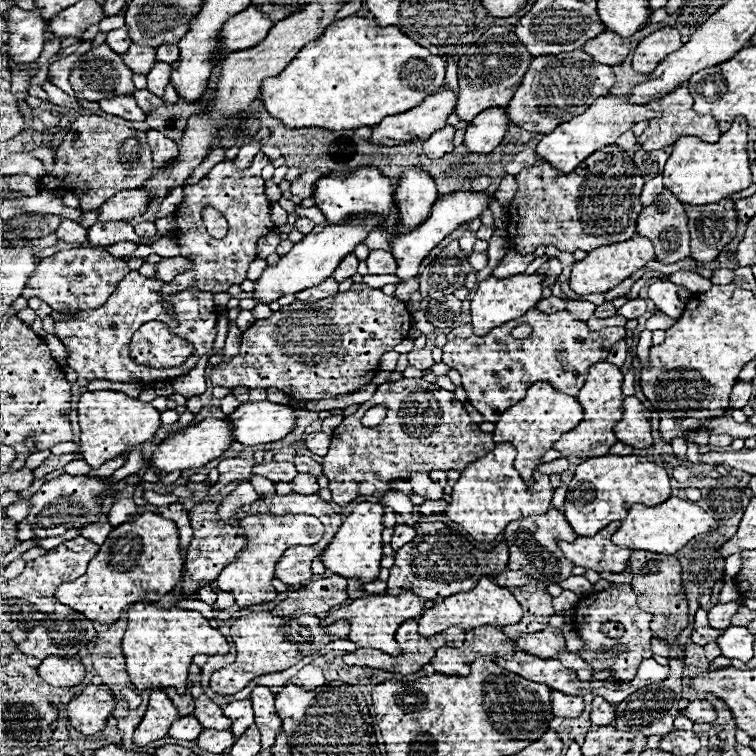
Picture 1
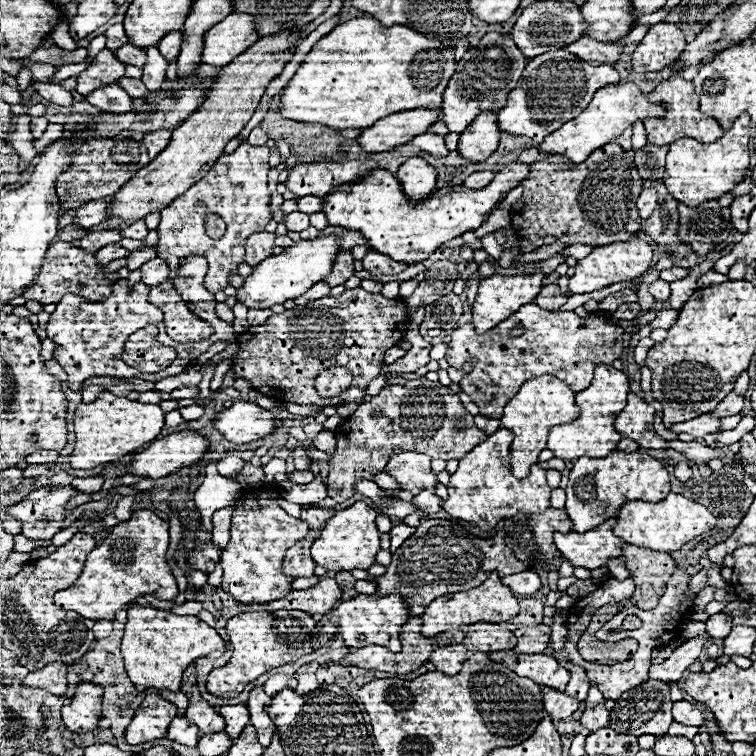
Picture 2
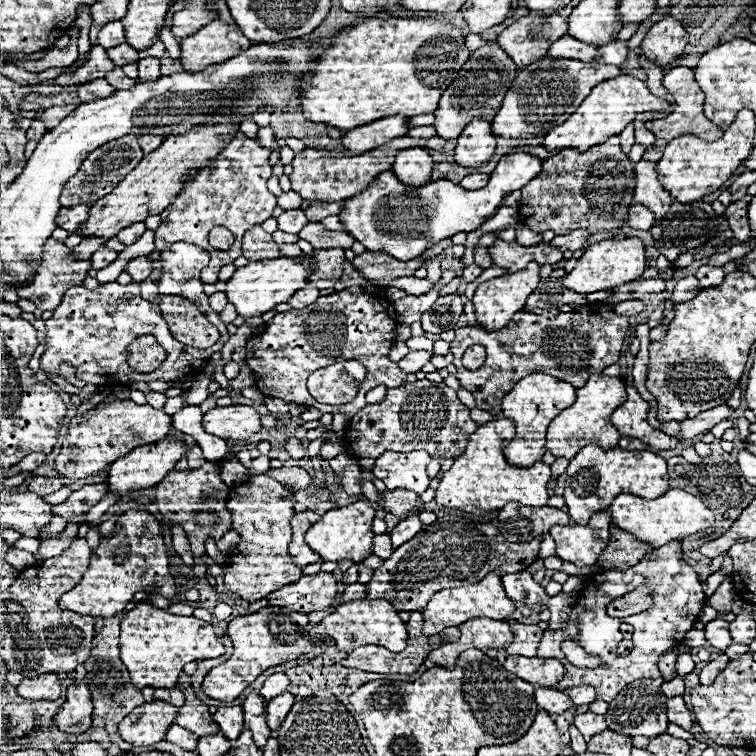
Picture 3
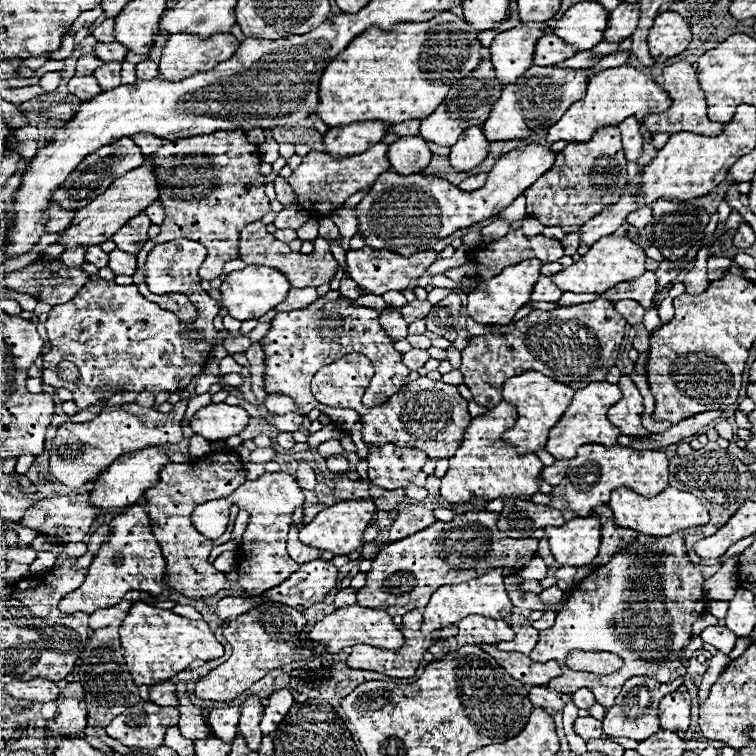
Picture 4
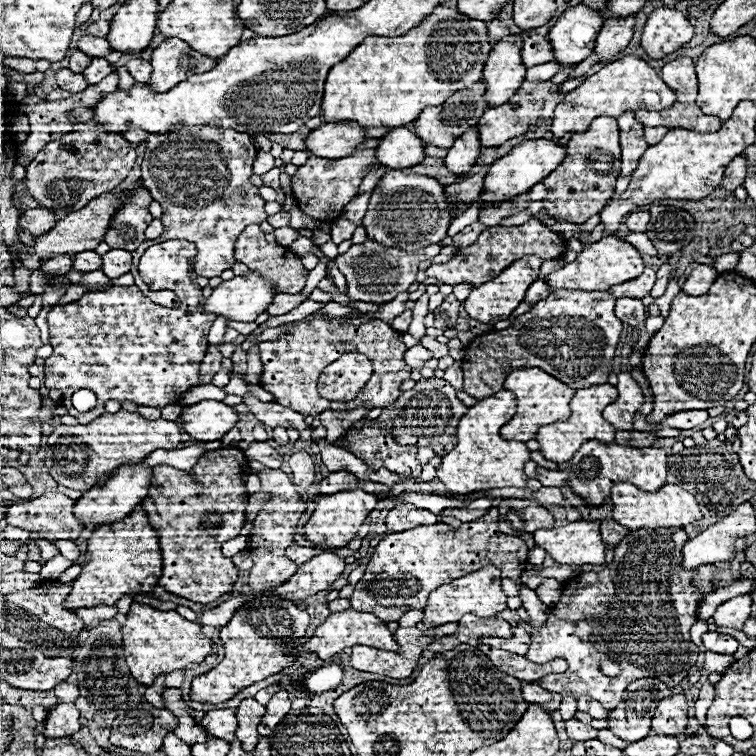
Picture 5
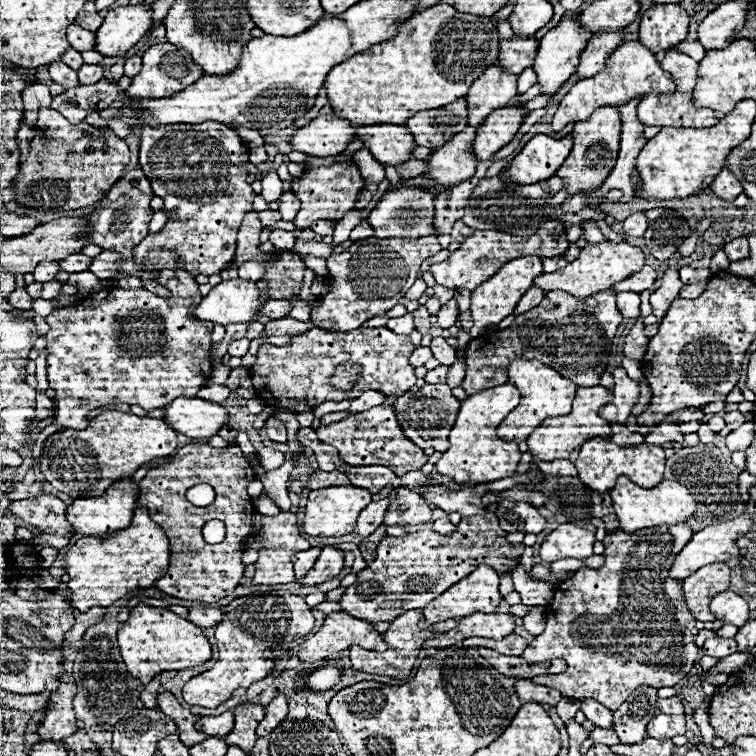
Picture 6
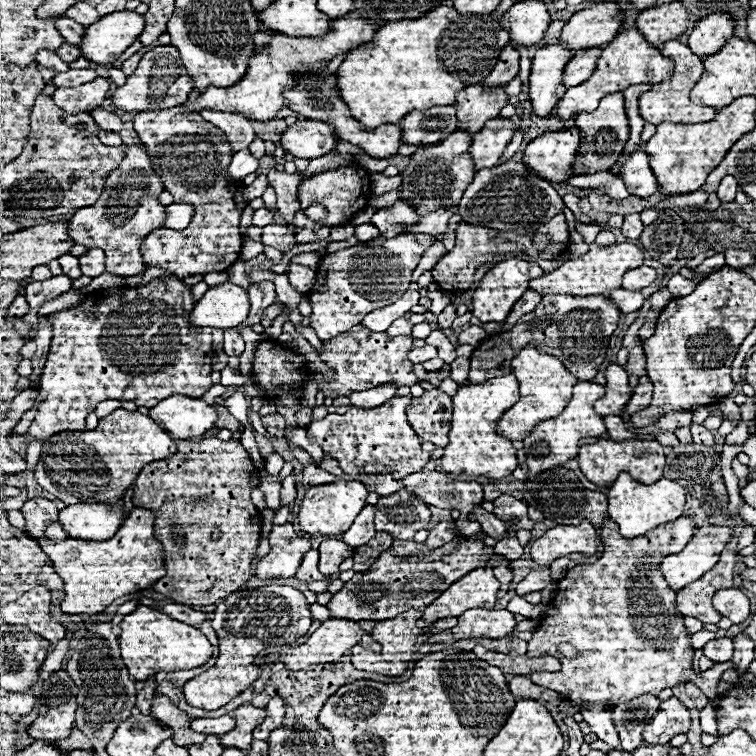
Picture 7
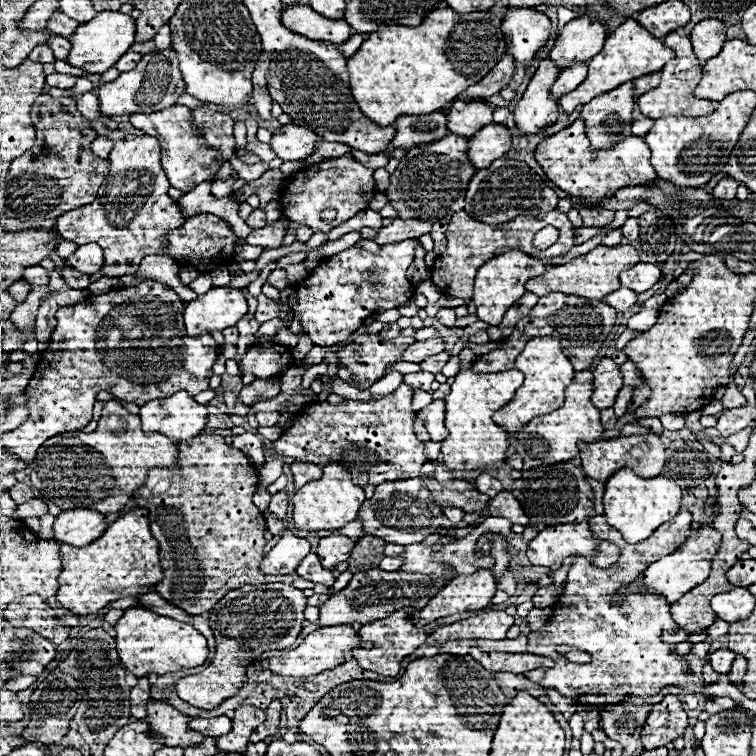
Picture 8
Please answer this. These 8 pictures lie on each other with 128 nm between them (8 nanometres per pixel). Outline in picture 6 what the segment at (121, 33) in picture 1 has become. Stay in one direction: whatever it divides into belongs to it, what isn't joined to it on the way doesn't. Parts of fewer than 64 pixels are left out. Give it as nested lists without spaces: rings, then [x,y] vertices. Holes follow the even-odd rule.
[[[88,14],[88,16],[82,16],[82,18],[76,18],[76,24],[80,24],[82,28],[86,28],[86,30],[92,30],[92,32],[96,32],[98,28],[100,28],[100,24],[102,24],[102,16],[98,16],[98,14]]]

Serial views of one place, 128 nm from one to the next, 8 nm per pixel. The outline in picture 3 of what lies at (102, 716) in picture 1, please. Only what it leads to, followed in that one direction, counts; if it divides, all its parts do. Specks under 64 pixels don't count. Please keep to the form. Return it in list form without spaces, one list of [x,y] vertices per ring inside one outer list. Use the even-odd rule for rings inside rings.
[[[78,682],[66,690],[66,702],[54,716],[54,724],[62,732],[82,734],[90,728],[90,716],[92,716],[90,690],[84,682]]]

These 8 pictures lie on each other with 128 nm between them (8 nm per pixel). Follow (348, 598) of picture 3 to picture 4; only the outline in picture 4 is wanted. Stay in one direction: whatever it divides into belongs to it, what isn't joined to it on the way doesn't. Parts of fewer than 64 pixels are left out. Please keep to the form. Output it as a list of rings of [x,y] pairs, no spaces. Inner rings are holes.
[[[350,588],[340,590],[340,592],[336,594],[336,598],[334,598],[334,606],[336,606],[336,608],[350,606],[350,604],[354,604],[354,602],[356,602],[356,592],[354,592],[354,590],[350,590]]]

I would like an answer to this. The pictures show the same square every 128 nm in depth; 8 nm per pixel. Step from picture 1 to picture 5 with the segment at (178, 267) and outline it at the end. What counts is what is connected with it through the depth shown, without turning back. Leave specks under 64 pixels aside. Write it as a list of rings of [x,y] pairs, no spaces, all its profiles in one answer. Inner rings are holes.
[[[112,248],[110,252],[106,252],[102,256],[102,272],[108,278],[118,278],[118,276],[130,272],[130,266],[132,266],[132,254],[128,250]]]

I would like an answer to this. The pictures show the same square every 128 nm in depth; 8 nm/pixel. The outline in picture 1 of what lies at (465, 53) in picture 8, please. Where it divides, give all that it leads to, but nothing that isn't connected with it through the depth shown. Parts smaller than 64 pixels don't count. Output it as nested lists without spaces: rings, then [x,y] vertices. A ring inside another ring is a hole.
[[[350,16],[334,22],[322,38],[306,44],[300,54],[282,70],[282,74],[262,82],[262,96],[266,110],[282,120],[286,128],[326,128],[326,130],[352,130],[362,126],[376,126],[382,118],[402,114],[418,106],[426,96],[436,94],[444,86],[446,60],[434,56],[428,48],[416,44],[410,36],[396,26],[380,28],[376,20]]]

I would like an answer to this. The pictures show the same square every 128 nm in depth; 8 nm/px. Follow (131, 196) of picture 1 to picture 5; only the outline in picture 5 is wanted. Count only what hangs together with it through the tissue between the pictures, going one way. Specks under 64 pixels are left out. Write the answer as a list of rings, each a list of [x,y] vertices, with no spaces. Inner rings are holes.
[[[46,208],[24,210],[18,218],[18,230],[24,230],[32,236],[40,236],[46,230],[50,230],[50,226],[54,226],[54,220],[56,220],[56,216]]]

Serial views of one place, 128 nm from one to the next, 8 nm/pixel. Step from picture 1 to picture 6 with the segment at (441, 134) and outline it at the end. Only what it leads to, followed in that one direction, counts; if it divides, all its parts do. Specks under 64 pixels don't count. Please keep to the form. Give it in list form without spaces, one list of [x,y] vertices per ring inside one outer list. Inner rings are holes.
[[[330,164],[330,166],[308,168],[302,174],[302,180],[292,184],[292,192],[302,202],[302,208],[296,216],[296,228],[306,230],[316,220],[340,220],[340,218],[344,218],[344,214],[354,208],[362,188],[364,188],[364,178],[360,176],[358,168],[352,164]]]

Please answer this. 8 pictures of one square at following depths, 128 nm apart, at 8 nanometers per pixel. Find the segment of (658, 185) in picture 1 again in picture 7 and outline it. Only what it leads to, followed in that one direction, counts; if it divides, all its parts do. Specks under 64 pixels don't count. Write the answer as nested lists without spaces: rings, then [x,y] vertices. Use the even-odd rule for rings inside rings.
[[[628,214],[628,216],[624,218],[622,234],[628,236],[628,238],[634,238],[634,240],[636,240],[636,238],[640,238],[642,228],[644,228],[644,224],[642,224],[642,220],[640,220],[640,214]]]

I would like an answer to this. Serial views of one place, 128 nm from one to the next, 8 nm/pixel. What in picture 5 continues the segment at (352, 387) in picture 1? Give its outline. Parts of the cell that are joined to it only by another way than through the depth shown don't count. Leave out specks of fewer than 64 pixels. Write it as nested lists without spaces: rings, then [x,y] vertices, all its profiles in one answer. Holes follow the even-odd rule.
[[[308,316],[298,326],[294,326],[288,334],[272,342],[260,342],[258,348],[260,348],[262,368],[264,368],[260,376],[260,386],[274,396],[274,402],[300,412],[302,416],[320,414],[324,410],[350,410],[364,402],[372,402],[376,398],[378,398],[378,406],[386,408],[398,400],[398,396],[402,394],[400,384],[408,380],[412,372],[410,366],[406,366],[404,362],[404,352],[408,350],[408,346],[404,346],[402,334],[392,330],[390,324],[382,320],[372,320],[362,326],[336,326],[334,328],[334,322],[330,318]],[[344,352],[368,352],[366,356],[374,364],[374,372],[372,372],[372,378],[366,382],[365,387],[356,396],[356,400],[330,402],[322,398],[316,390],[318,376],[330,362],[338,360]],[[372,352],[378,352],[378,362],[376,362],[376,354]]]

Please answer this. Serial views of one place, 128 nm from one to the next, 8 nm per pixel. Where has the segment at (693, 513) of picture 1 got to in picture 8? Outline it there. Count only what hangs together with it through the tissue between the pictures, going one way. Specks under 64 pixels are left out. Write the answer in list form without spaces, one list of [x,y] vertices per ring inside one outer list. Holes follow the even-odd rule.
[[[622,468],[606,480],[602,504],[608,524],[618,530],[626,542],[636,544],[648,538],[660,524],[668,522],[670,518],[674,518],[674,514],[678,514],[680,498],[682,488],[672,478],[640,478],[630,468]]]

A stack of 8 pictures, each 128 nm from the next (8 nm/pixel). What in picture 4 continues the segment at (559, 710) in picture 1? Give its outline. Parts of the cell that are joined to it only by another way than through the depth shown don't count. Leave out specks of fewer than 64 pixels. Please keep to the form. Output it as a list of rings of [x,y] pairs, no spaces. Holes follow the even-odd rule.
[[[532,686],[528,698],[536,708],[544,708],[544,710],[560,710],[566,702],[570,702],[570,696],[558,694],[554,690],[546,690],[544,686]]]

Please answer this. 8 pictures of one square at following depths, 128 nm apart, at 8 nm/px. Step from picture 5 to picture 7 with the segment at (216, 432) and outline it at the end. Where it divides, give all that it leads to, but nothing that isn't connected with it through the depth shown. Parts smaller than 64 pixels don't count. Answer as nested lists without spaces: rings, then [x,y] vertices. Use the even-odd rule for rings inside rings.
[[[174,394],[150,408],[148,416],[158,422],[174,440],[186,440],[210,430],[216,420],[216,410],[200,398]]]

